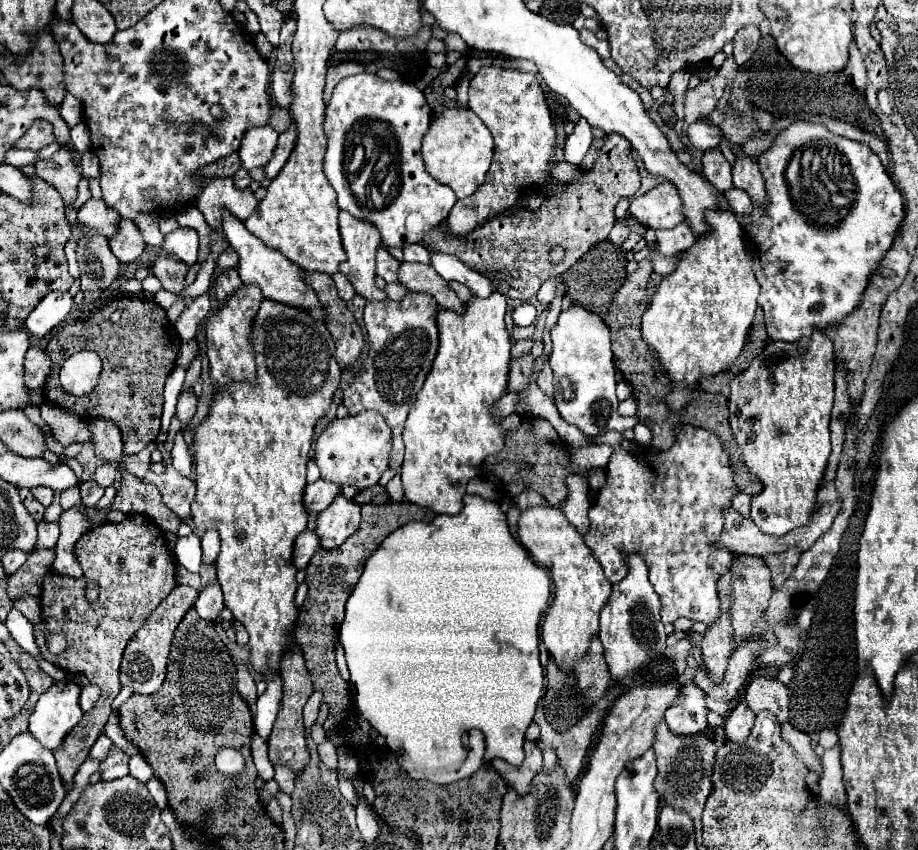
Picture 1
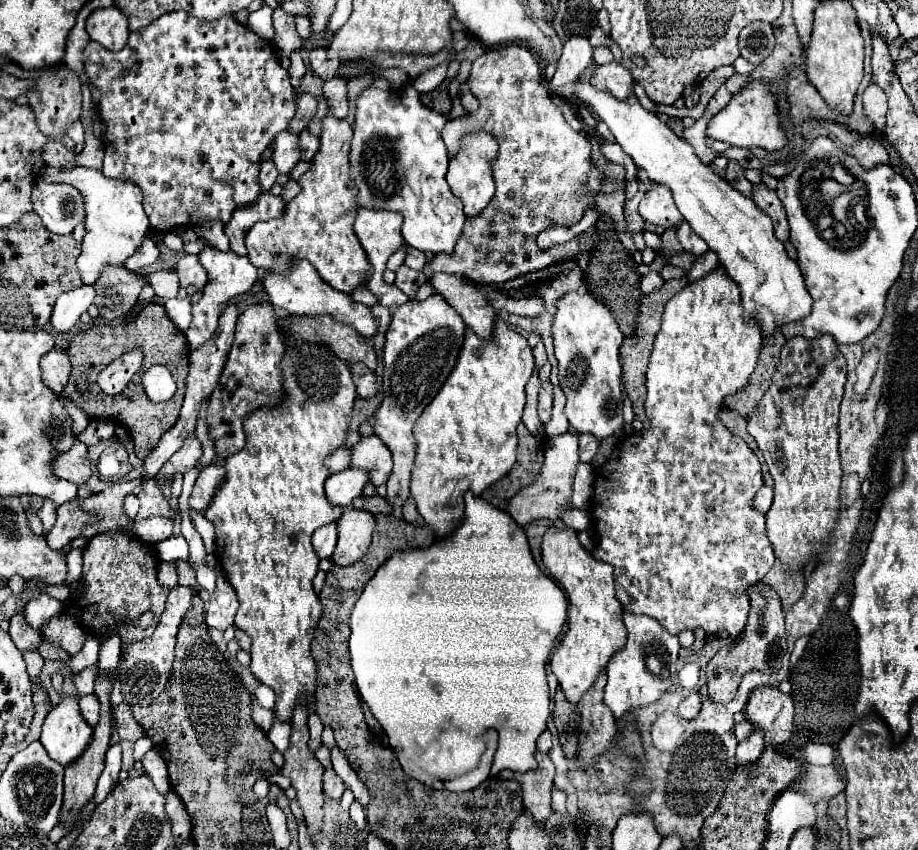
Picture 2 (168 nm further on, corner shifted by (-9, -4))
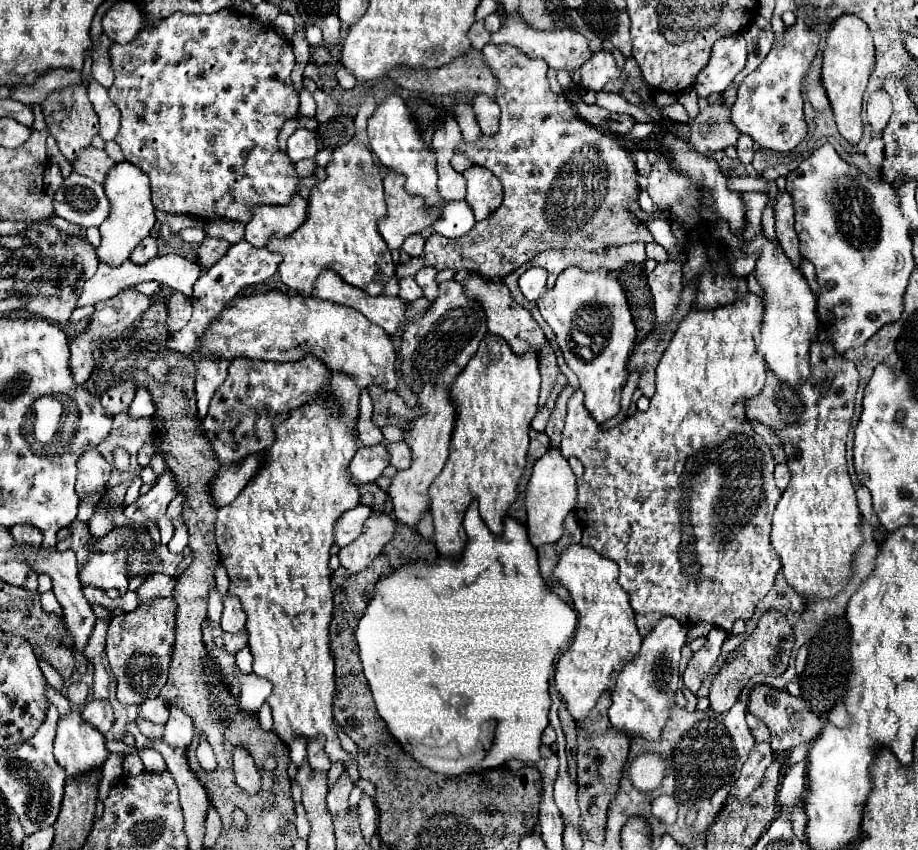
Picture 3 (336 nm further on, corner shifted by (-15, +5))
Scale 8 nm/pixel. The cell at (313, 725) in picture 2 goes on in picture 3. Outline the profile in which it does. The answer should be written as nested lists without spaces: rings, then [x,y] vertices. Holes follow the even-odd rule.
[[[314,739],[314,741],[308,741],[308,765],[314,769],[314,771],[328,771],[332,761],[328,759],[328,755],[324,753],[324,747],[322,747],[322,739]]]

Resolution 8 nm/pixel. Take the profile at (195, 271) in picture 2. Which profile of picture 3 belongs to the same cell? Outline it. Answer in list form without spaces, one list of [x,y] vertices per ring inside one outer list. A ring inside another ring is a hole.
[[[206,237],[206,239],[202,241],[200,249],[198,249],[198,263],[200,263],[200,267],[202,267],[204,271],[210,269],[216,261],[220,261],[220,259],[226,255],[228,245],[230,245],[230,243],[224,241],[224,239]]]

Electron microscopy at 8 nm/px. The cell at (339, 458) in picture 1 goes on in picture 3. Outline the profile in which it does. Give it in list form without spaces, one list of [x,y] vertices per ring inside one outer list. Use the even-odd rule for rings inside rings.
[[[400,441],[400,443],[386,443],[388,451],[390,451],[390,463],[398,469],[398,471],[404,471],[410,467],[412,463],[412,451],[408,447],[408,443]]]

